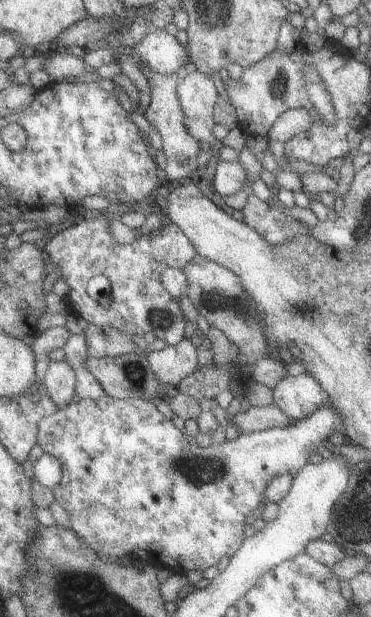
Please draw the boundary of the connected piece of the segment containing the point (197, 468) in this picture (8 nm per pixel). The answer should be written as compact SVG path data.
M103 395L98 399L81 398L78 403L72 403L68 407L59 409L56 413L45 417L40 424L38 432L38 445L43 450L44 454L50 454L61 461L63 467L63 476L61 482L52 489L55 495L55 501L61 505L69 517L69 528L77 535L79 539L93 551L107 555L109 557L122 557L126 555L129 558L139 558L143 563L157 564L158 566L165 565L171 567L179 573L187 573L188 571L200 570L204 572L209 567L216 566L225 555L233 558L237 553L237 549L243 545L245 540L245 527L247 527L247 517L259 507L263 505L263 499L266 498L266 491L271 485L273 479L277 475L291 473L294 476L308 465L309 457L313 453L321 452L322 445L328 441L333 433L341 433L346 438L345 427L343 427L343 419L339 415L339 411L333 405L325 405L319 407L315 413L309 415L309 418L298 420L297 423L289 425L289 427L272 428L254 433L241 433L232 441L225 439L218 445L208 445L200 447L197 443L187 441L183 435L182 429L177 429L177 425L167 419L152 401L145 399L121 399L113 398L109 395Z

